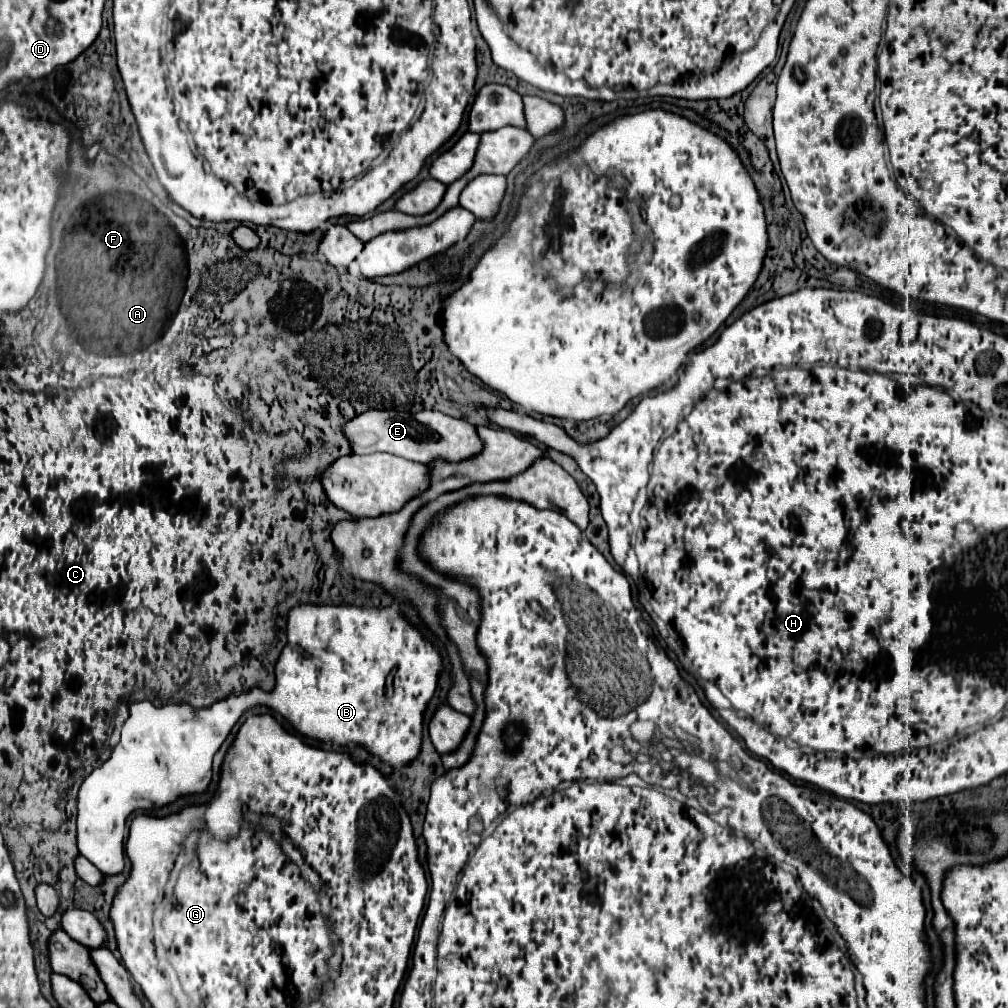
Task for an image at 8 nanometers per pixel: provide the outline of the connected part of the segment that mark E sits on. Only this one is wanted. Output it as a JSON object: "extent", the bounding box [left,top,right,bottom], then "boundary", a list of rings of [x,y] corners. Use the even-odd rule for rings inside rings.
{"extent":[341,409,481,463],"boundary":[[[367,409],[357,417],[349,419],[341,427],[347,437],[351,451],[357,455],[369,453],[391,453],[415,463],[429,463],[435,457],[447,461],[461,461],[481,451],[481,441],[471,423],[463,419],[453,419],[439,411],[395,411],[395,409]]]}

